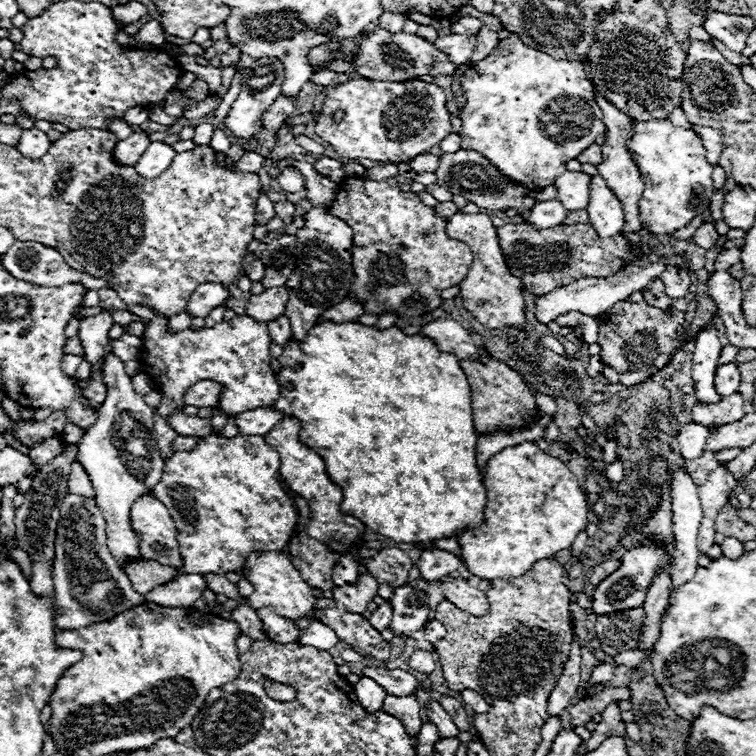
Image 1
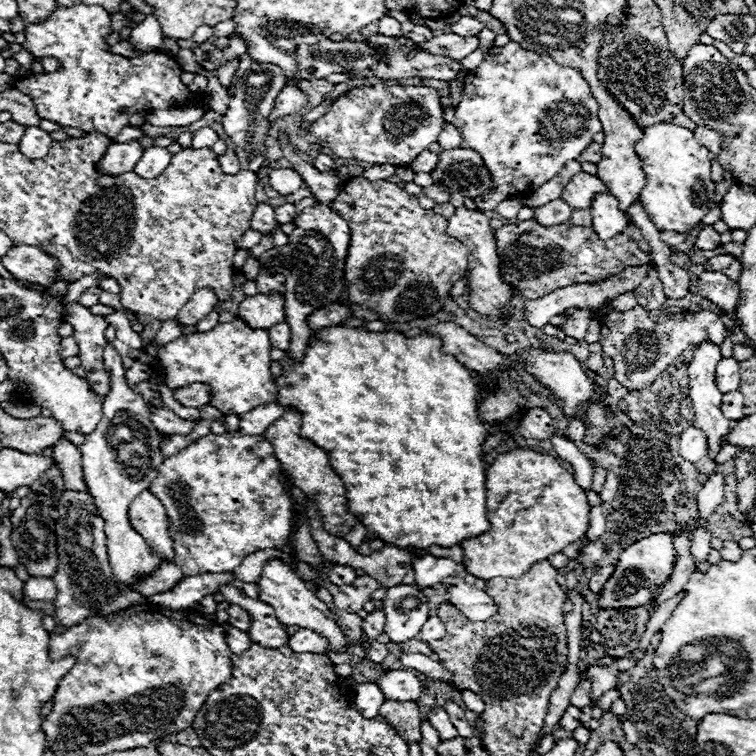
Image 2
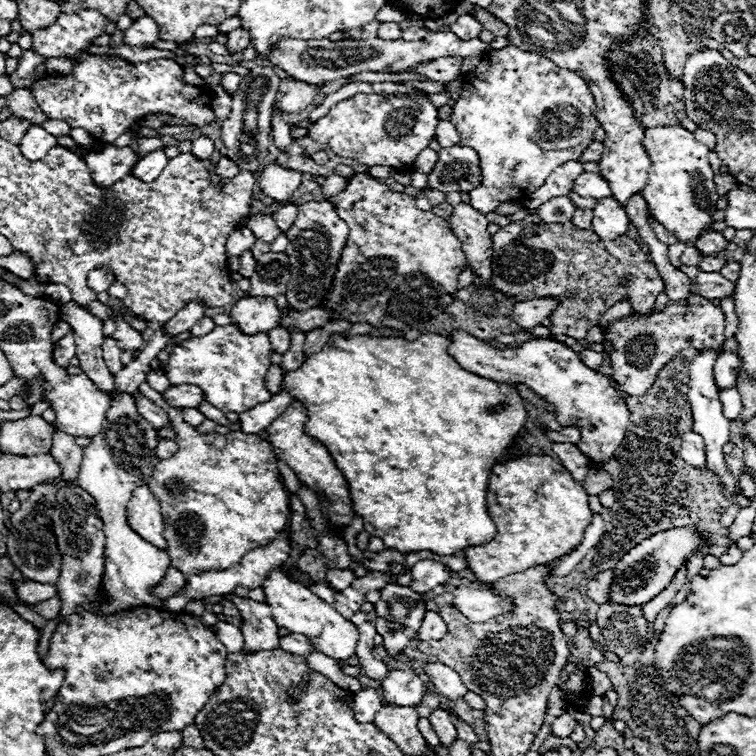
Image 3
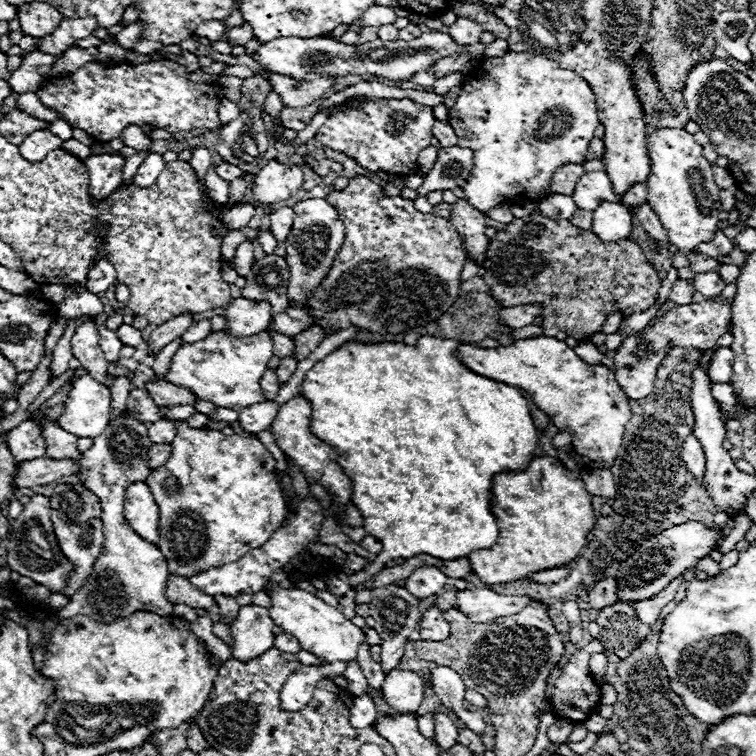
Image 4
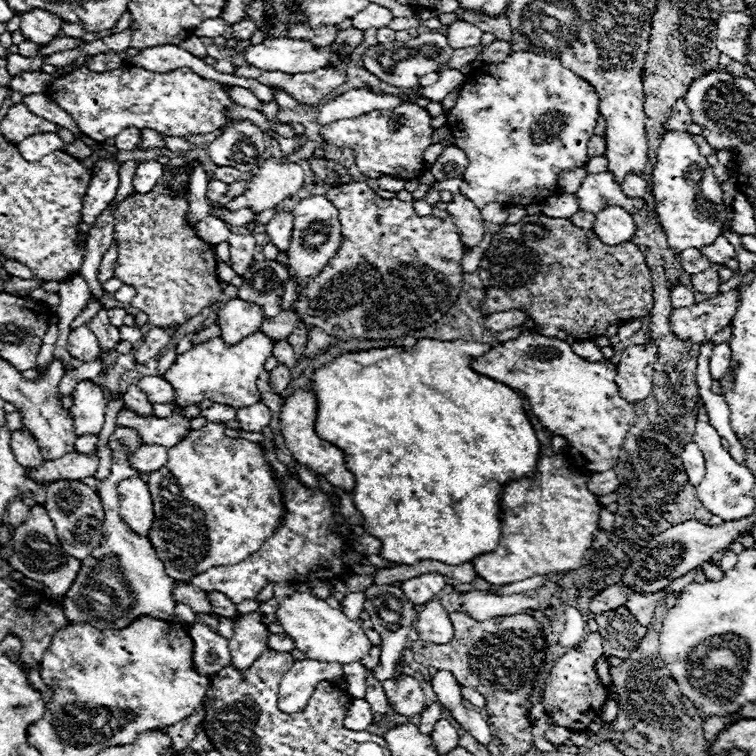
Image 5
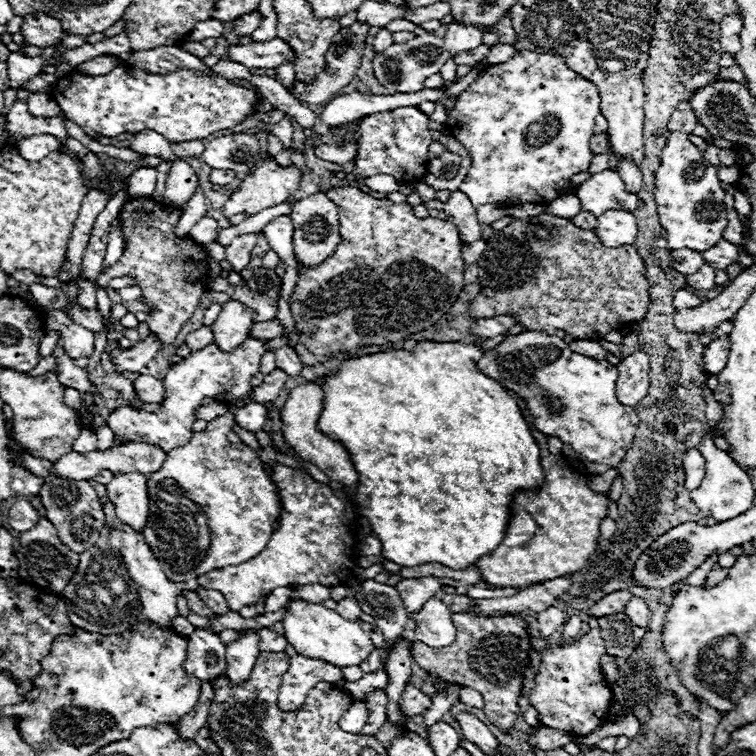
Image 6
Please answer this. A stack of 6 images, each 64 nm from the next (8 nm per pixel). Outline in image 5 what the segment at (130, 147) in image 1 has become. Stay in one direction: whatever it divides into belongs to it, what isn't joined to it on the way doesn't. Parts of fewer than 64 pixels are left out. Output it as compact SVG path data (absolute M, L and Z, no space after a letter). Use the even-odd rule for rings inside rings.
M98 160L92 172L90 186L84 196L84 208L82 208L82 218L80 218L80 234L88 234L92 228L94 220L102 210L112 202L116 188L120 184L118 178L118 164L114 160Z

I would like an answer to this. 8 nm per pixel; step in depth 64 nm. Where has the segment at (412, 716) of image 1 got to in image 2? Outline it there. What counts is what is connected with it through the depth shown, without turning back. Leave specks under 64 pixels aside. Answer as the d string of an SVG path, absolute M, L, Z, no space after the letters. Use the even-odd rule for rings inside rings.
M386 700L380 708L380 716L406 740L406 744L420 742L420 712L416 702L396 702Z

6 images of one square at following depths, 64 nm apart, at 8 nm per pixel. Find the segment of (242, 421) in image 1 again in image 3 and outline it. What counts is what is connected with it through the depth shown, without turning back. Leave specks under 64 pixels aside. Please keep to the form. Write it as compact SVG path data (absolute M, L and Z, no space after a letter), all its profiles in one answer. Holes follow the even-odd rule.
M278 392L272 400L258 404L246 412L240 414L240 428L244 434L258 434L266 430L292 402L294 398L288 392Z

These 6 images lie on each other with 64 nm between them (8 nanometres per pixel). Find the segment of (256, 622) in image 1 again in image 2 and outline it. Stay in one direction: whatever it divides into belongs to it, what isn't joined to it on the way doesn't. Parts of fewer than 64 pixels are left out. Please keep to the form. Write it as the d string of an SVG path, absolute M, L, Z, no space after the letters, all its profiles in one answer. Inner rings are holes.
M230 604L230 608L228 608L226 612L228 612L228 616L234 620L234 624L232 624L234 628L238 628L238 630L242 630L242 632L248 630L248 626L250 626L250 616L248 616L246 610Z

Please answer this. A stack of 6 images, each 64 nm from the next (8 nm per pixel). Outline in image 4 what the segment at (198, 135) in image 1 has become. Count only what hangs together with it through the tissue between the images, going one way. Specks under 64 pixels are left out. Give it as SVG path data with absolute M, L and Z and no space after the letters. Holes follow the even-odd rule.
M194 148L194 150L192 150L190 164L192 164L192 168L194 168L194 172L196 172L200 184L204 184L204 180L206 180L206 172L208 172L208 168L210 168L210 164L212 164L212 156L210 156L210 152L208 152L206 148Z

